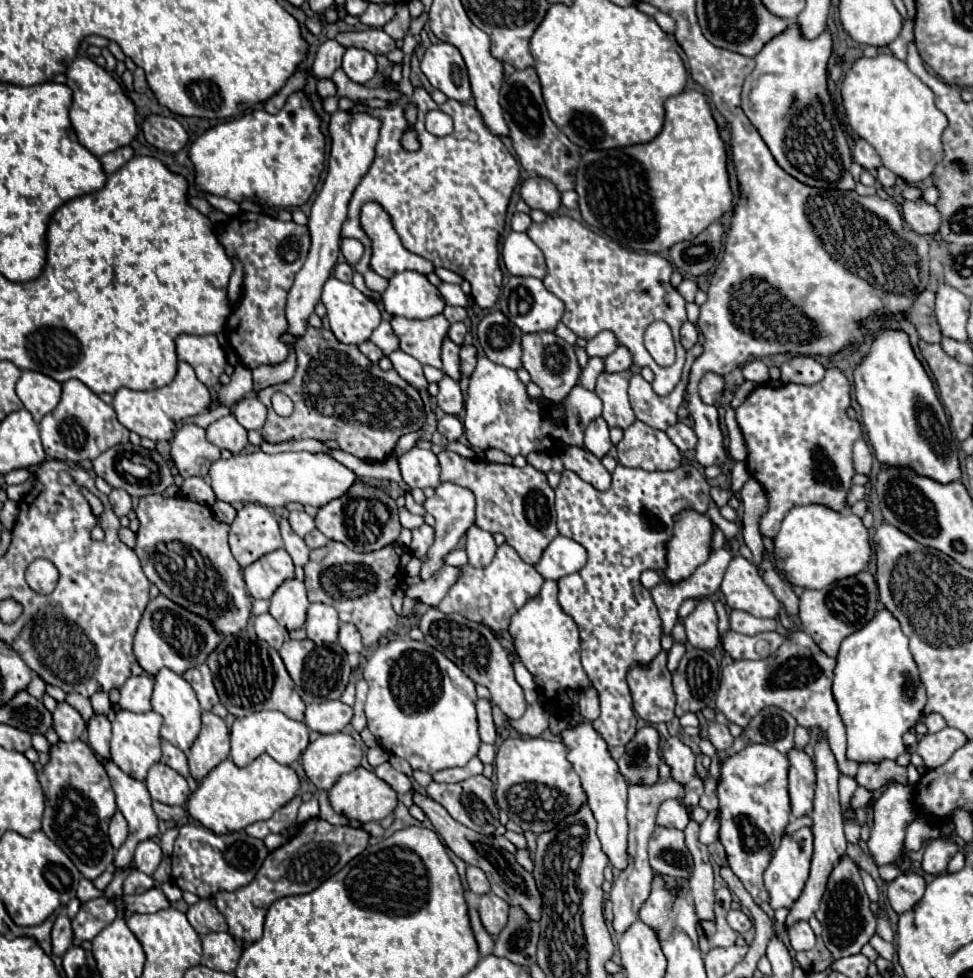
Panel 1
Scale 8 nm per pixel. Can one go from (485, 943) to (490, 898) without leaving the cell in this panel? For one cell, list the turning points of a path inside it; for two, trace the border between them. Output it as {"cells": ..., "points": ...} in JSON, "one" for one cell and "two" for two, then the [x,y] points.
{"cells":"two","points":[[475,905],[477,908],[477,912],[479,913],[479,918],[481,919],[482,925],[484,926],[484,929],[494,939]]}

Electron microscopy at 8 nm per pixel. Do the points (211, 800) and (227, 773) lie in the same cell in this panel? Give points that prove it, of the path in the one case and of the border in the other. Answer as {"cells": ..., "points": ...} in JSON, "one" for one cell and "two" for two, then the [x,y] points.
{"cells":"one","points":[[210,791]]}

